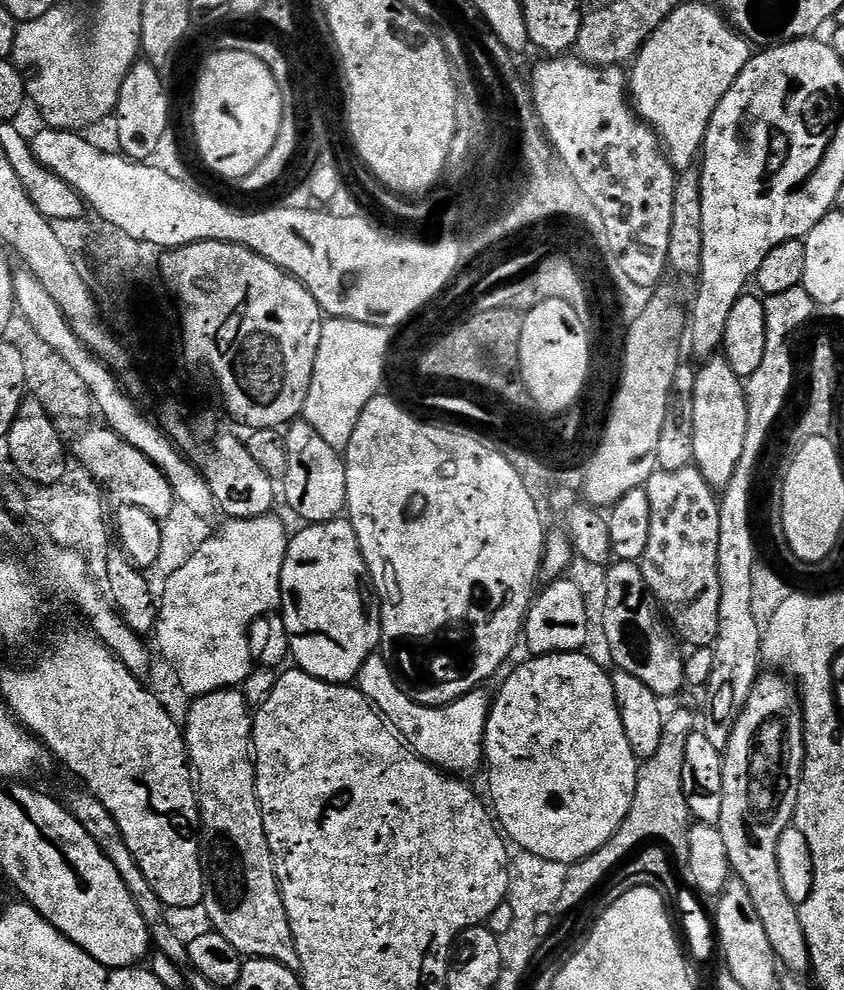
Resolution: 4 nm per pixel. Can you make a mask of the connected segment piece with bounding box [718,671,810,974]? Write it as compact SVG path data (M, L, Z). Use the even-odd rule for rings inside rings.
M765 671L757 680L754 690L750 694L748 704L744 708L744 713L738 718L738 722L734 726L734 730L728 739L728 747L723 753L724 758L724 797L722 798L722 814L718 821L718 827L722 838L726 842L726 850L728 854L728 863L731 871L744 883L746 888L750 890L750 898L754 898L754 906L758 909L758 918L762 918L762 926L766 929L766 938L770 938L770 946L774 950L777 961L781 965L784 964L789 968L789 973L804 974L800 972L808 972L810 961L808 958L808 943L806 942L806 934L802 930L802 922L800 921L799 907L790 902L790 897L786 895L786 890L782 886L782 874L778 874L778 838L782 838L785 830L795 821L796 807L798 806L798 794L800 793L800 781L804 779L804 706L802 697L798 691L797 685L793 683L787 675L775 676L774 673Z

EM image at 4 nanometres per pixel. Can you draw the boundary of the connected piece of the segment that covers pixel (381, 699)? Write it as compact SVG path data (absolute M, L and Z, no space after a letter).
M373 654L360 668L358 687L364 697L371 702L373 708L400 733L405 744L427 762L439 768L445 774L464 774L460 772L472 772L476 767L481 767L484 760L484 731L488 725L490 711L489 697L483 696L483 691L468 690L452 704L445 704L443 708L427 708L416 704L404 689L396 683L396 677L390 667L389 661L383 660L380 654Z

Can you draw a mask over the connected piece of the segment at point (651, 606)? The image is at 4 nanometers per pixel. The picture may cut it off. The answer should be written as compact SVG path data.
M622 560L613 563L607 572L608 585L604 588L604 636L608 639L608 652L616 663L615 667L646 682L646 686L650 686L650 690L654 690L654 694L661 698L682 691L686 688L685 657L676 656L677 641L666 623L660 601L650 586L646 586L646 578L639 563Z

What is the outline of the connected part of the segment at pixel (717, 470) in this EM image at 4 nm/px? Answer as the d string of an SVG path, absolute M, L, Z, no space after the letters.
M712 358L701 364L694 382L694 464L708 484L722 490L734 478L742 446L746 446L745 381L726 358Z

